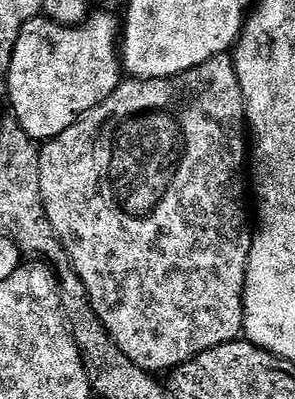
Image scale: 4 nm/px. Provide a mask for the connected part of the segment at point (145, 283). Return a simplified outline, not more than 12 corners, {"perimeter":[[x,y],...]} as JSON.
{"perimeter":[[232,55],[41,148],[51,226],[144,372],[242,335]]}

